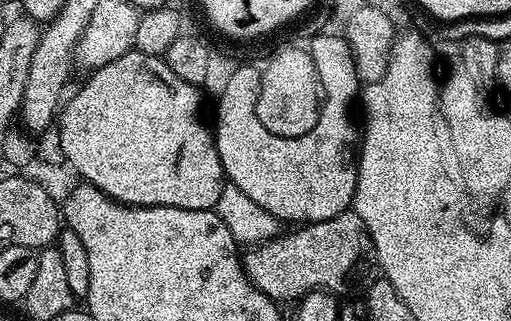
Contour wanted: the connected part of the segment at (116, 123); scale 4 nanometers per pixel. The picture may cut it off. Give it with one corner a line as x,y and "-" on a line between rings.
135,50
122,54
122,58
114,58
114,62
106,62
106,66
101,68
93,68
87,73
88,81
77,90
76,93
69,95
67,97
66,103
63,105
62,111
58,116
58,131
60,134
62,153
65,154
67,167
72,167
74,171
80,175
79,179
85,184
93,184
98,190
102,190
109,198
112,200
117,200
119,204
133,204
135,208
181,208
182,210
212,210
215,209
216,203
218,202
218,194
222,194
226,183
226,177
224,175
224,167
222,162
218,158
218,150
216,149
216,137
214,135
213,129
208,128
204,125
204,120
200,117
200,92
201,89
195,84
190,82
182,82
182,78
178,78
178,74
174,74
174,70
170,70
167,59
151,56
145,52
137,52

